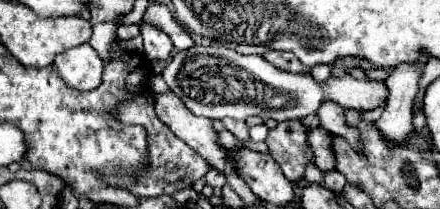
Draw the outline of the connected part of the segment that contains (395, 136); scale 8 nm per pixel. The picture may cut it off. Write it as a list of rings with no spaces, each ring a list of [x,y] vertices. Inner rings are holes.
[[[400,64],[396,66],[386,86],[390,90],[388,104],[382,112],[382,116],[376,120],[376,128],[382,132],[382,136],[394,144],[406,144],[414,136],[412,126],[412,102],[418,94],[418,80],[422,74],[424,64]]]

